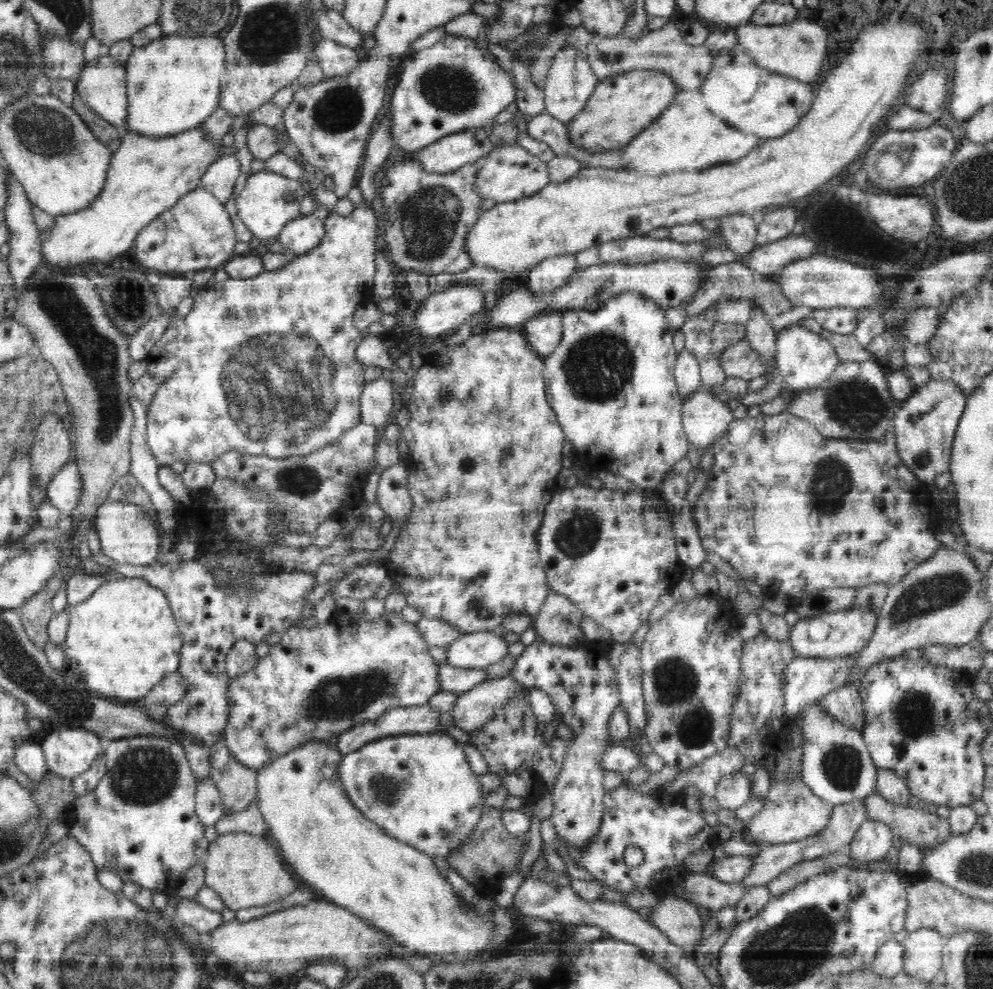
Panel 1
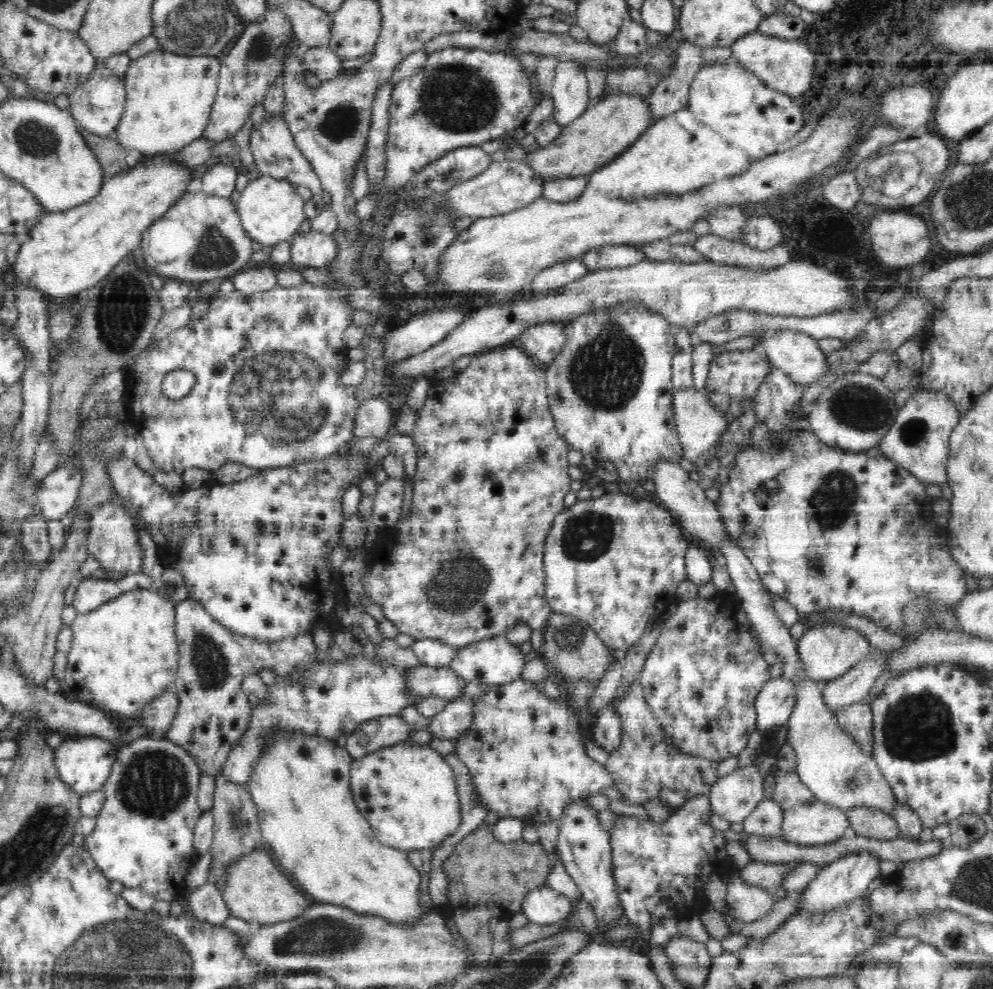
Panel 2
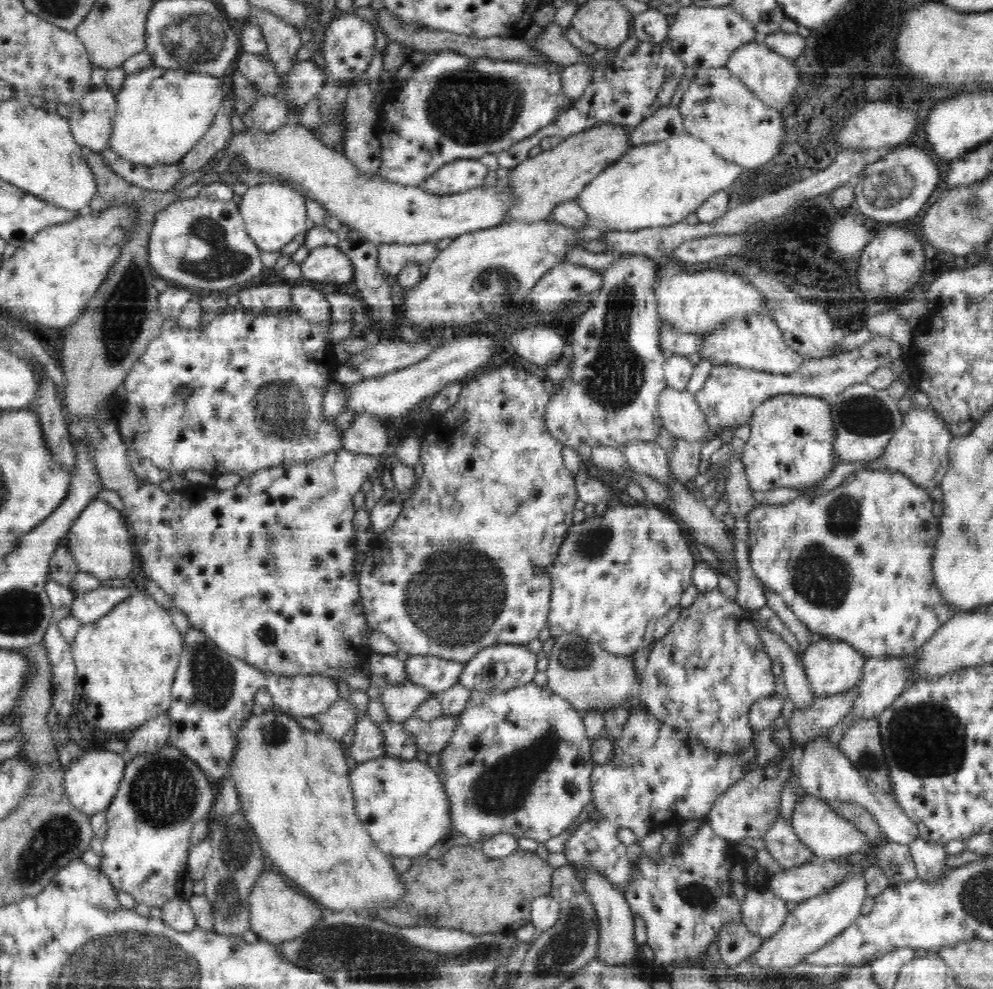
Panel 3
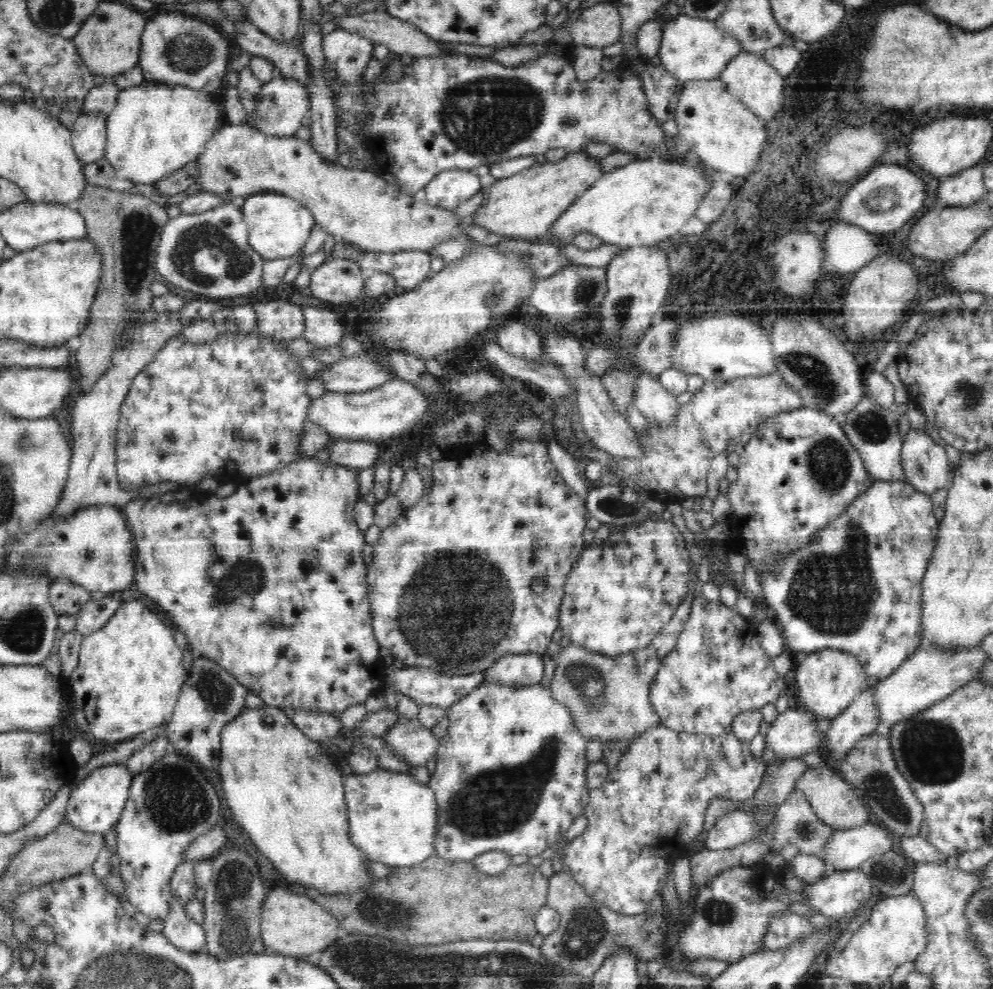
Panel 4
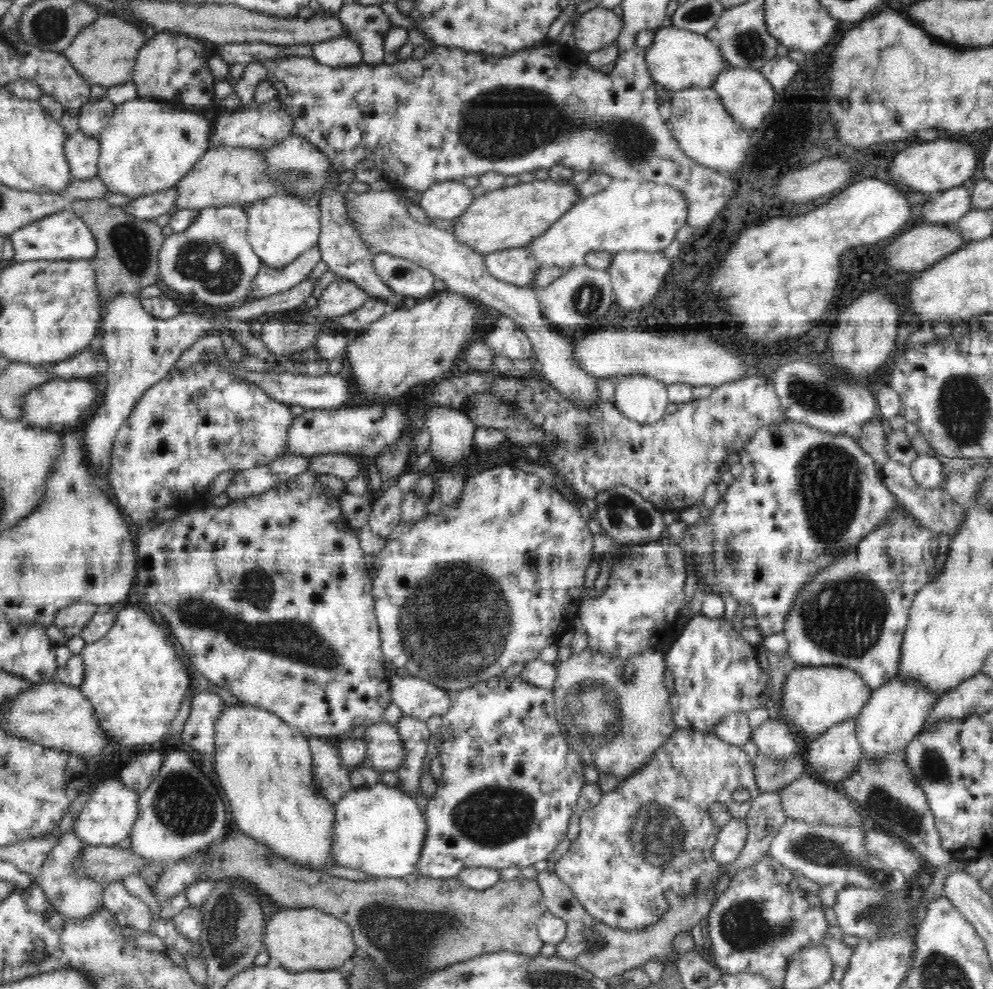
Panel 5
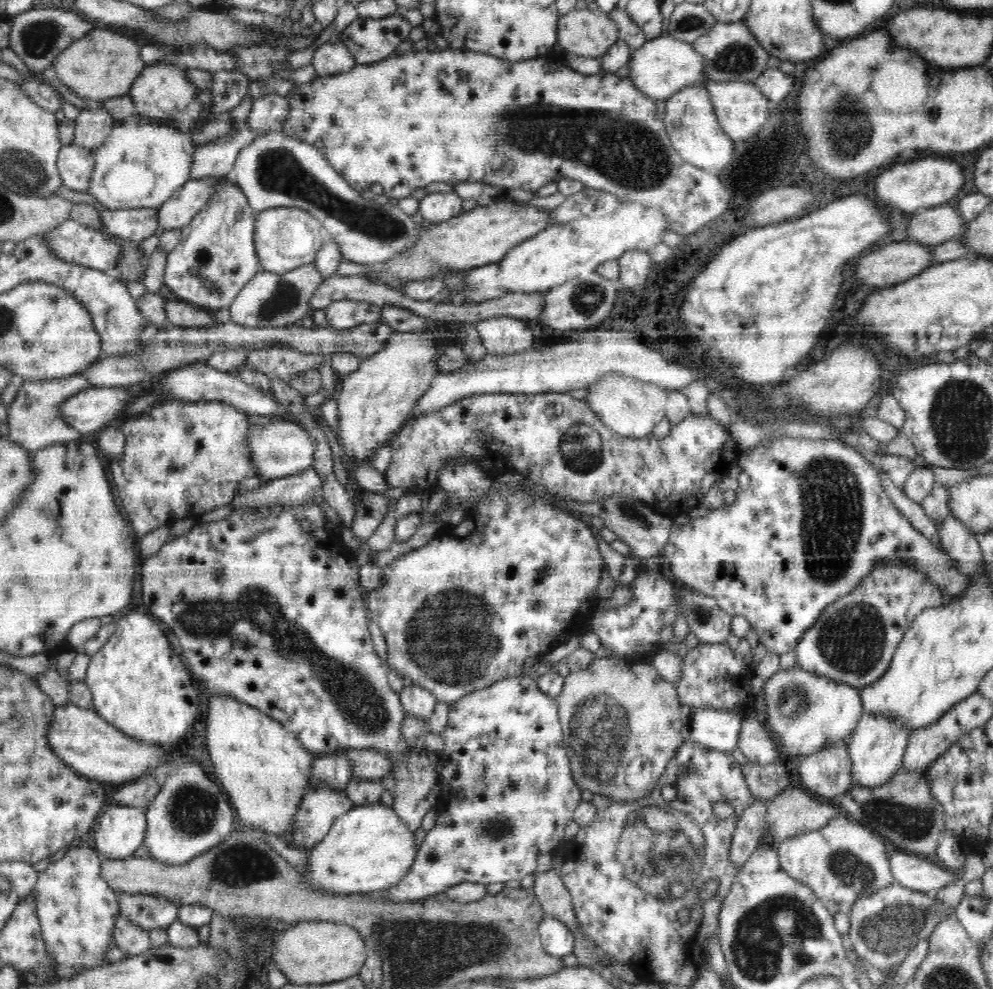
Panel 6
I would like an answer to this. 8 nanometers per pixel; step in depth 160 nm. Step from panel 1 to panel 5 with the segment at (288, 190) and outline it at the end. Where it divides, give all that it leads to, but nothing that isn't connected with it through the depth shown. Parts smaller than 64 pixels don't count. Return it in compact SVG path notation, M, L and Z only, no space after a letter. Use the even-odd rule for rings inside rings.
M274 195L257 200L245 207L247 211L247 239L253 252L263 264L274 268L284 268L298 256L314 248L320 236L320 209L318 201L304 201L292 195Z

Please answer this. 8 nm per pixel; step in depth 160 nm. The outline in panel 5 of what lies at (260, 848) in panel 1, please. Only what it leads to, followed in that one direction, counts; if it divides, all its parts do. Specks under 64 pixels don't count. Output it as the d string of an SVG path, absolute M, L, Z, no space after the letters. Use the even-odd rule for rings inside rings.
M279 908L278 912L274 912L271 918L265 922L265 928L263 943L265 944L265 950L269 954L269 964L274 967L282 966L294 972L332 970L336 967L344 966L347 960L357 952L357 946L353 942L350 925L318 909Z

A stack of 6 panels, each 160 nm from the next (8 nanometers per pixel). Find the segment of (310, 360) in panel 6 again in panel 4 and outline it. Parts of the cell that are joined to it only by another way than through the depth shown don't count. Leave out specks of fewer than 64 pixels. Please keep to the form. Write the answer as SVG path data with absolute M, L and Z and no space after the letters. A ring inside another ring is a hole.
M286 299L257 301L253 308L258 332L264 337L272 337L276 341L293 340L303 336L306 330L302 307Z

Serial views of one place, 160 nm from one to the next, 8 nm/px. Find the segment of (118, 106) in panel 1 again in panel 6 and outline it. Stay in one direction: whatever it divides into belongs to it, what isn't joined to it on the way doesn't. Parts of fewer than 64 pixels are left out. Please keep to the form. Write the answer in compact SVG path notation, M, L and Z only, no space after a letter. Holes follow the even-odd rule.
M72 142L60 149L57 167L62 184L76 192L87 192L95 167L95 152Z

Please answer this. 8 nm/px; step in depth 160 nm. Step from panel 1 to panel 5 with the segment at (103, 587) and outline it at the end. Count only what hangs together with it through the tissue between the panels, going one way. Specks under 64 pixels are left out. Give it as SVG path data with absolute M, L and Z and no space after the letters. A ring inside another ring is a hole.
M126 606L118 612L116 622L110 627L104 638L93 643L85 643L81 650L84 678L79 689L93 704L94 716L98 727L120 746L138 746L160 742L170 733L170 723L176 718L182 697L192 688L190 675L180 661L176 648L161 624L149 610L140 610L136 606Z

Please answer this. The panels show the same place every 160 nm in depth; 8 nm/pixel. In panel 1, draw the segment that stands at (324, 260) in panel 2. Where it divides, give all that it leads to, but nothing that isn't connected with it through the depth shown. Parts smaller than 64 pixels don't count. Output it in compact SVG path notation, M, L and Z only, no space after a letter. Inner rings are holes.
M314 213L291 218L276 237L282 246L292 253L299 255L309 252L325 235L324 221Z

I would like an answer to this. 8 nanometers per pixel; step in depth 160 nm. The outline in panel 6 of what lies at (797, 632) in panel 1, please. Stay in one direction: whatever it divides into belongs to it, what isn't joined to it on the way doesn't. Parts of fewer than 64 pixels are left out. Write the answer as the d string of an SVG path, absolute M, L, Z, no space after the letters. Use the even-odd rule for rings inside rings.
M798 665L793 667L791 670L780 669L778 672L775 672L766 682L765 682L765 707L767 718L764 720L769 722L770 726L766 726L769 730L770 736L776 741L776 744L780 747L781 752L788 758L792 756L806 758L810 754L816 754L820 752L822 748L828 748L832 744L847 744L850 740L850 736L854 732L854 728L857 728L858 721L864 713L864 705L862 705L862 697L860 697L860 689L851 687L850 684L842 683L842 681L834 681L828 677L815 675L810 673Z

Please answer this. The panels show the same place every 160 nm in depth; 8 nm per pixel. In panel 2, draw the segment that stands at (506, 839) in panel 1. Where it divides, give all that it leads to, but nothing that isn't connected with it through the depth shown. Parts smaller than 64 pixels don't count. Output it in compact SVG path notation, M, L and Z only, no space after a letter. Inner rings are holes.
M482 823L476 830L467 834L443 862L443 869L449 881L448 900L437 907L434 906L432 910L453 916L455 926L464 938L464 945L469 948L469 957L475 966L492 965L494 937L489 925L490 918L508 919L520 912L524 897L531 890L545 886L553 865L540 843L530 844L524 840L509 843L498 841L492 833L492 828Z

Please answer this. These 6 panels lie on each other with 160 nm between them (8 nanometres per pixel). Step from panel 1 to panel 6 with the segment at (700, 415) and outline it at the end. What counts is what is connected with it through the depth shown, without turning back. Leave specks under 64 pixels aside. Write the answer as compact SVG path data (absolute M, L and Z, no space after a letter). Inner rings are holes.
M606 375L598 383L586 387L589 391L588 396L584 399L589 403L590 409L602 419L602 423L606 427L612 429L616 440L624 437L624 439L641 439L653 432L653 428L666 417L665 407L667 404L667 396L669 392L656 386L656 384L645 383L632 377L624 377L622 375Z

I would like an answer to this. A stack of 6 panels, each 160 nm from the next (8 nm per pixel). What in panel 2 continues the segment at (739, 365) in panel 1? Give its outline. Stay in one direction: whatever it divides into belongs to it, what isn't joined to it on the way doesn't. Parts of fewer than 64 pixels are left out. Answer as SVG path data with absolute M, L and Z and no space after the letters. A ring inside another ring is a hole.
M758 349L720 353L712 359L704 391L726 394L736 403L754 398L770 363Z

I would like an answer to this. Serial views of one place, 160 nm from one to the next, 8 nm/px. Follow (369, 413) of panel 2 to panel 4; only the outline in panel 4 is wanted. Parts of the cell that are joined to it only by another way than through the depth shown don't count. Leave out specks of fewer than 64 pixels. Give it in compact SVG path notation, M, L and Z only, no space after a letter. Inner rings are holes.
M338 439L330 446L330 459L336 464L361 471L376 464L378 452L376 441Z

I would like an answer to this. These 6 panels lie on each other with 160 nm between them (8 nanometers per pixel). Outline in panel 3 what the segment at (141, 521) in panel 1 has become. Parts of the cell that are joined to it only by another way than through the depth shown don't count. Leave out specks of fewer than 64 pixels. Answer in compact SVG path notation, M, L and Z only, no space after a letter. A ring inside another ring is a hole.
M94 499L73 520L73 526L64 536L63 542L78 565L78 570L90 573L99 580L128 578L134 570L136 549L124 513L103 499Z

